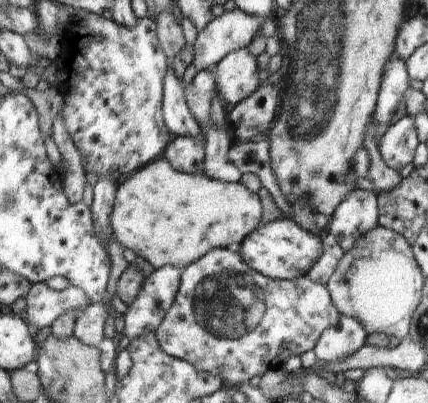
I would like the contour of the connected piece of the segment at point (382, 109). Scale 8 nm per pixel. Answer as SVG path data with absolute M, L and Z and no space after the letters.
M393 53L386 62L385 70L382 72L380 89L377 97L376 109L374 110L374 121L379 125L376 139L379 141L381 135L388 129L386 123L395 114L404 92L410 83L405 61Z

